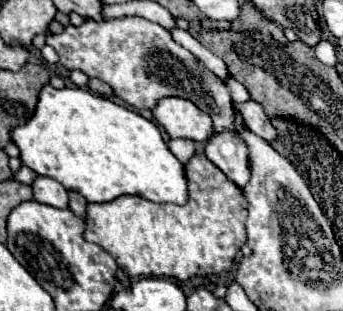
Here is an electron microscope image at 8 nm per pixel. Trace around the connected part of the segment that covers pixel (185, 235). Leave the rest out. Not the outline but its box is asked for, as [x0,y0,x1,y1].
[84,154,246,280]

